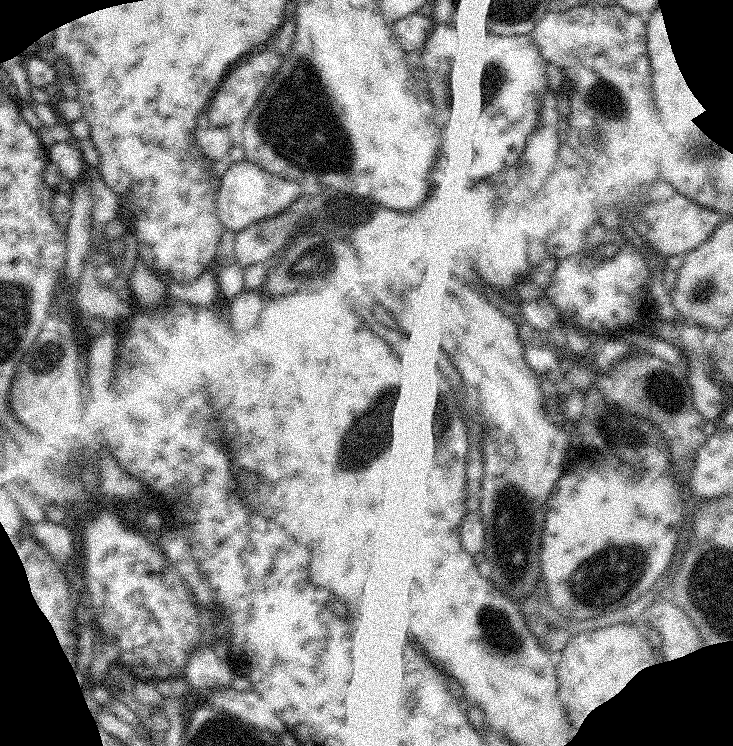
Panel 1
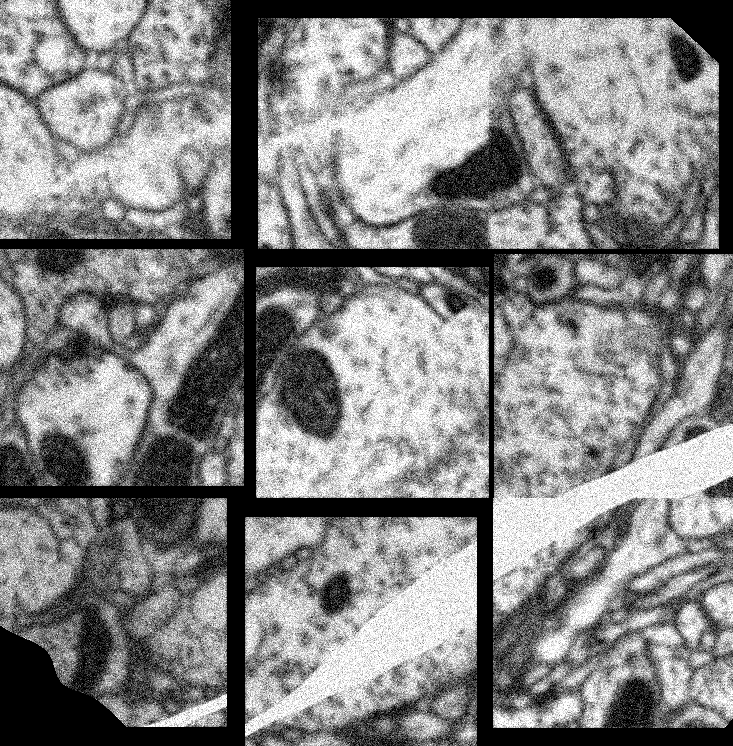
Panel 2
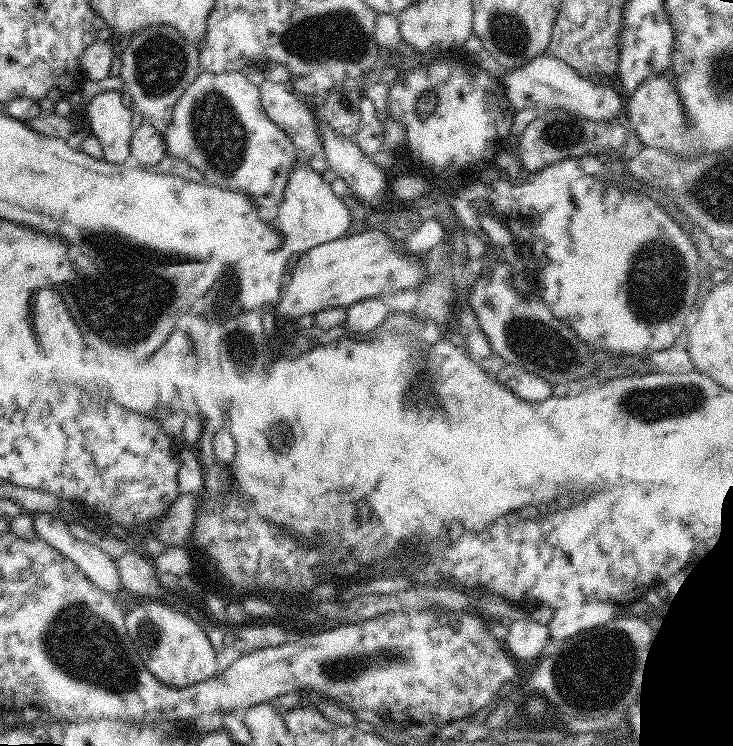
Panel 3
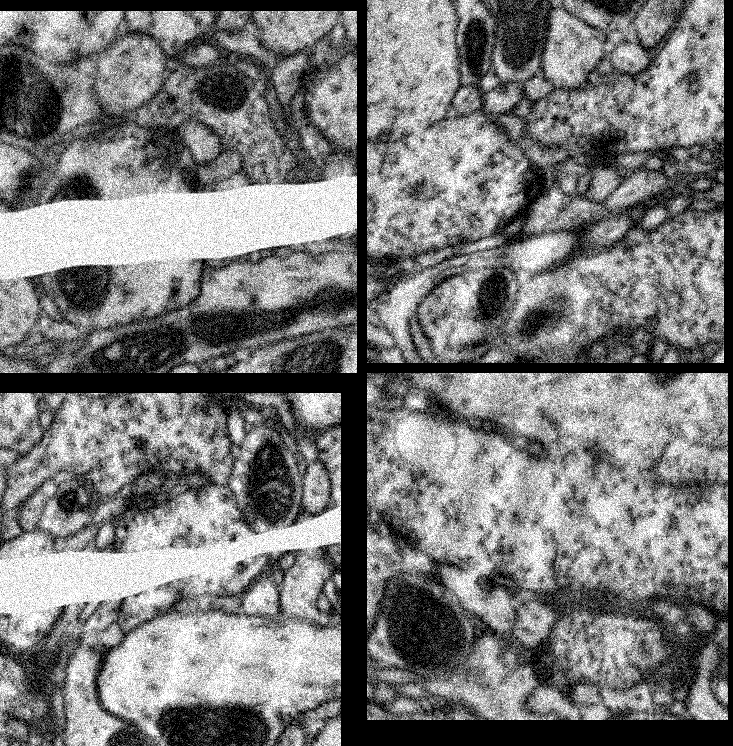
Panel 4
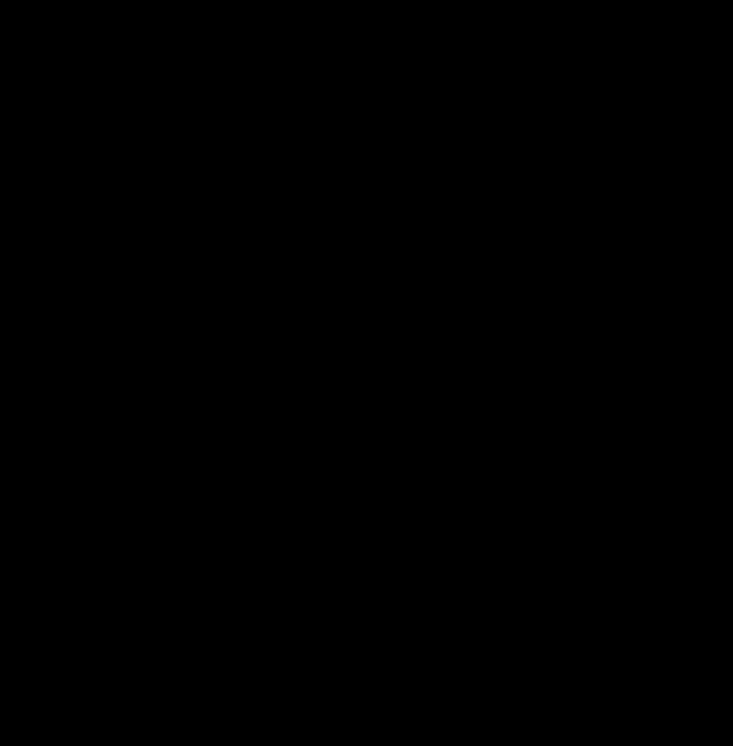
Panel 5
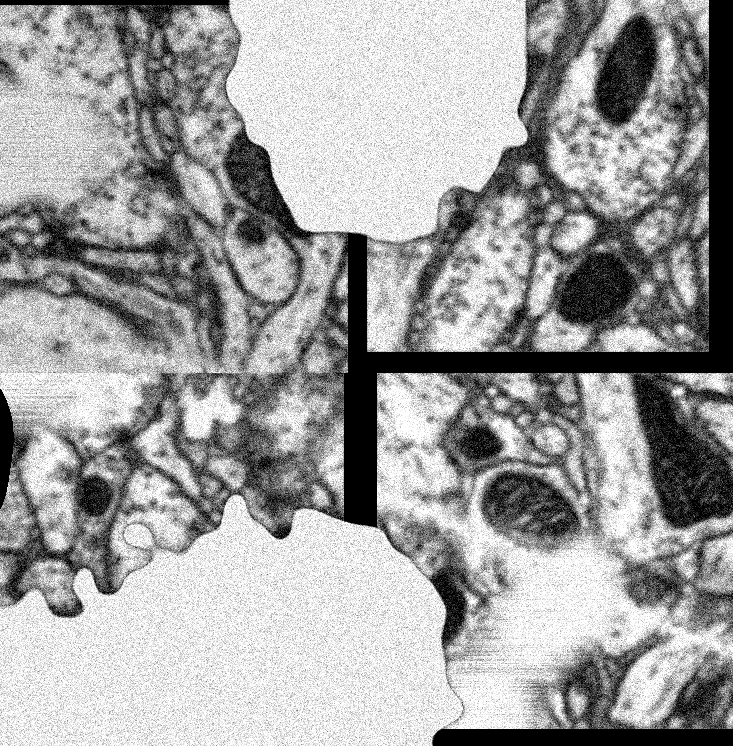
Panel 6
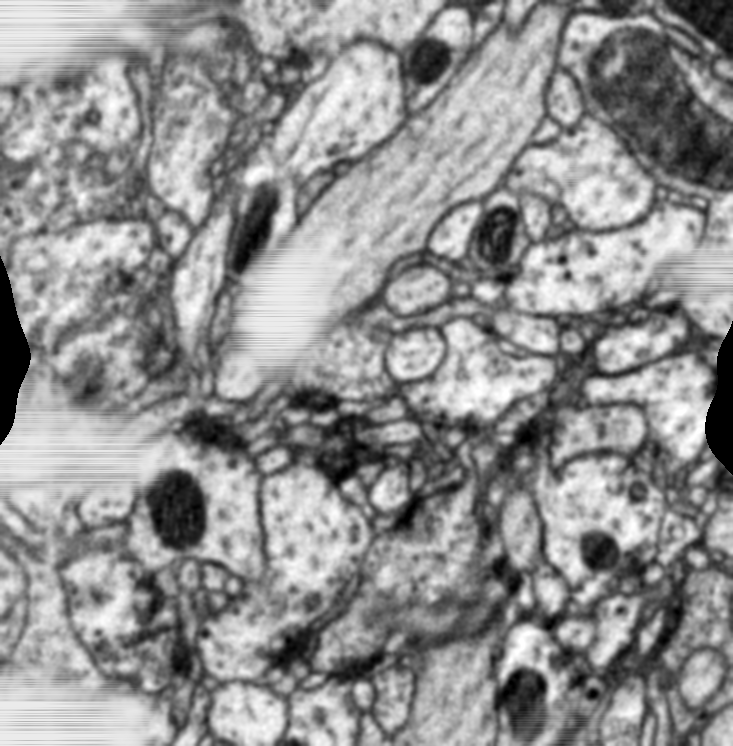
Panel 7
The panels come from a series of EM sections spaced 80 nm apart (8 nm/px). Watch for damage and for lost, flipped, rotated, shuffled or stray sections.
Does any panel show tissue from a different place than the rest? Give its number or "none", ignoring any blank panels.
7

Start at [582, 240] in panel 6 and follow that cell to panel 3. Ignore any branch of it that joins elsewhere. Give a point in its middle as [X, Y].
[526, 640]

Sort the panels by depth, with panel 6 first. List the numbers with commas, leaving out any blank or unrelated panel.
6, 3, 1, 4, 2

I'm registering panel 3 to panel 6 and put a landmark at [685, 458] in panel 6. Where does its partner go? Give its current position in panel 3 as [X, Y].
[99, 291]

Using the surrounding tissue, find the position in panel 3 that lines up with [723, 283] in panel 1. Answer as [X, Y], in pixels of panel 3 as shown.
[516, 21]

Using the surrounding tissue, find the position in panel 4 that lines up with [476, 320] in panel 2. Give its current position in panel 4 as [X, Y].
[439, 65]

